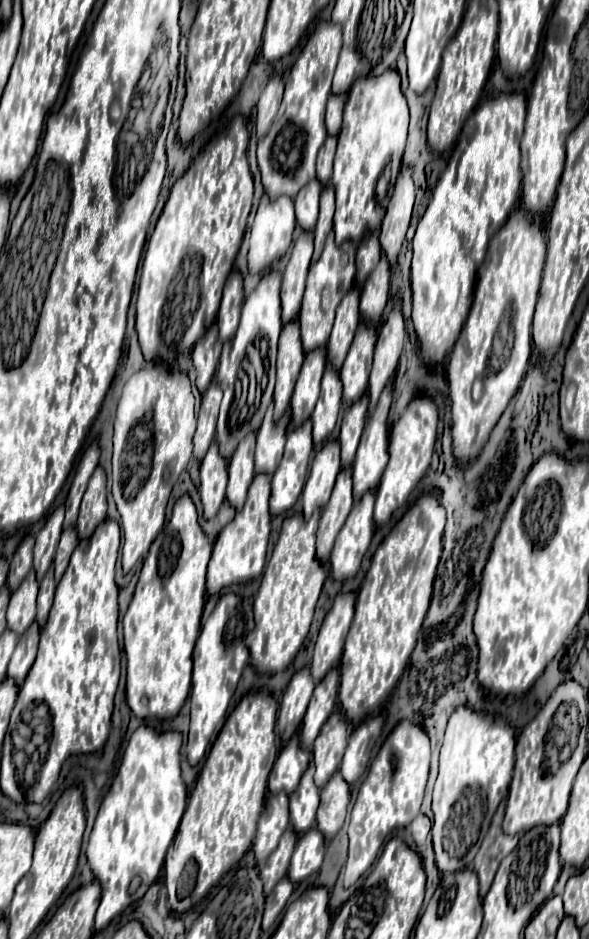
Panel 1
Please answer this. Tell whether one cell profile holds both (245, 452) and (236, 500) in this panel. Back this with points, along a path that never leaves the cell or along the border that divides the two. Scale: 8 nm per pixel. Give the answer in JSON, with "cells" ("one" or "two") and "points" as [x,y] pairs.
{"cells":"one","points":[[236,465]]}

